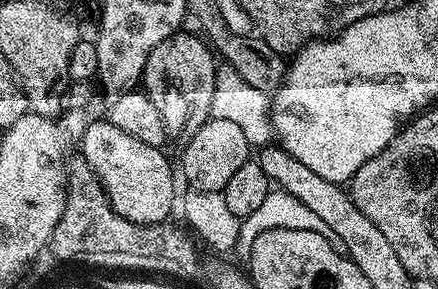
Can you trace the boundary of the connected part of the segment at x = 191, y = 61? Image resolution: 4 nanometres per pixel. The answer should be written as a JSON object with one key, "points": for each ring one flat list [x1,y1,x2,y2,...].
{"points":[[183,33,169,35,149,52,141,79,143,93,153,102,161,120,165,120,167,142,176,142,179,148,186,146,197,128,211,117,213,80,217,69,217,58,210,45,198,33]]}

